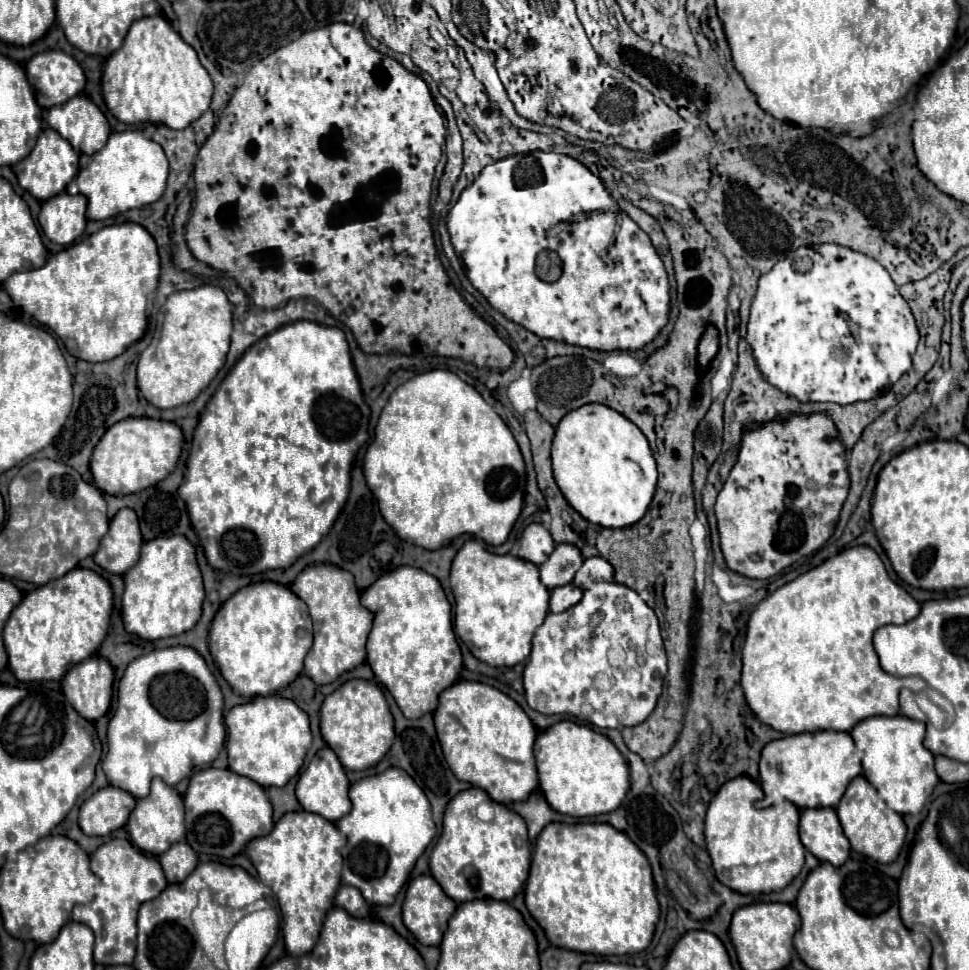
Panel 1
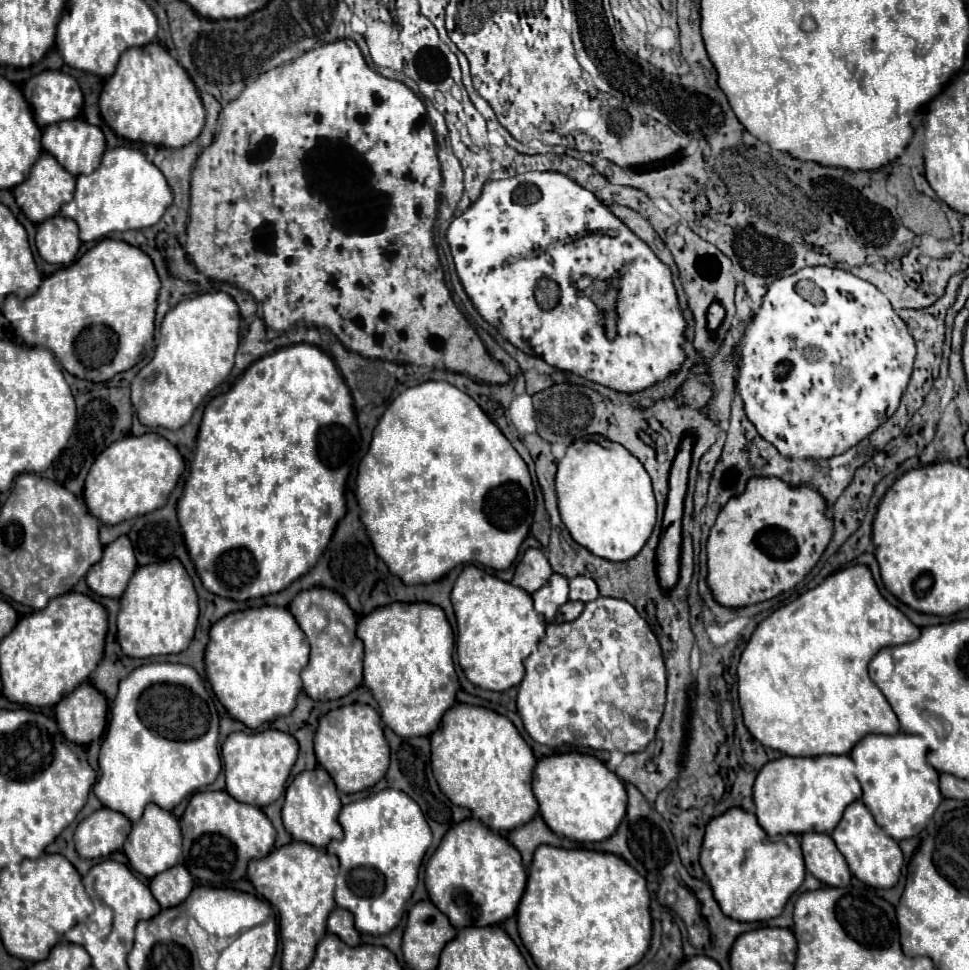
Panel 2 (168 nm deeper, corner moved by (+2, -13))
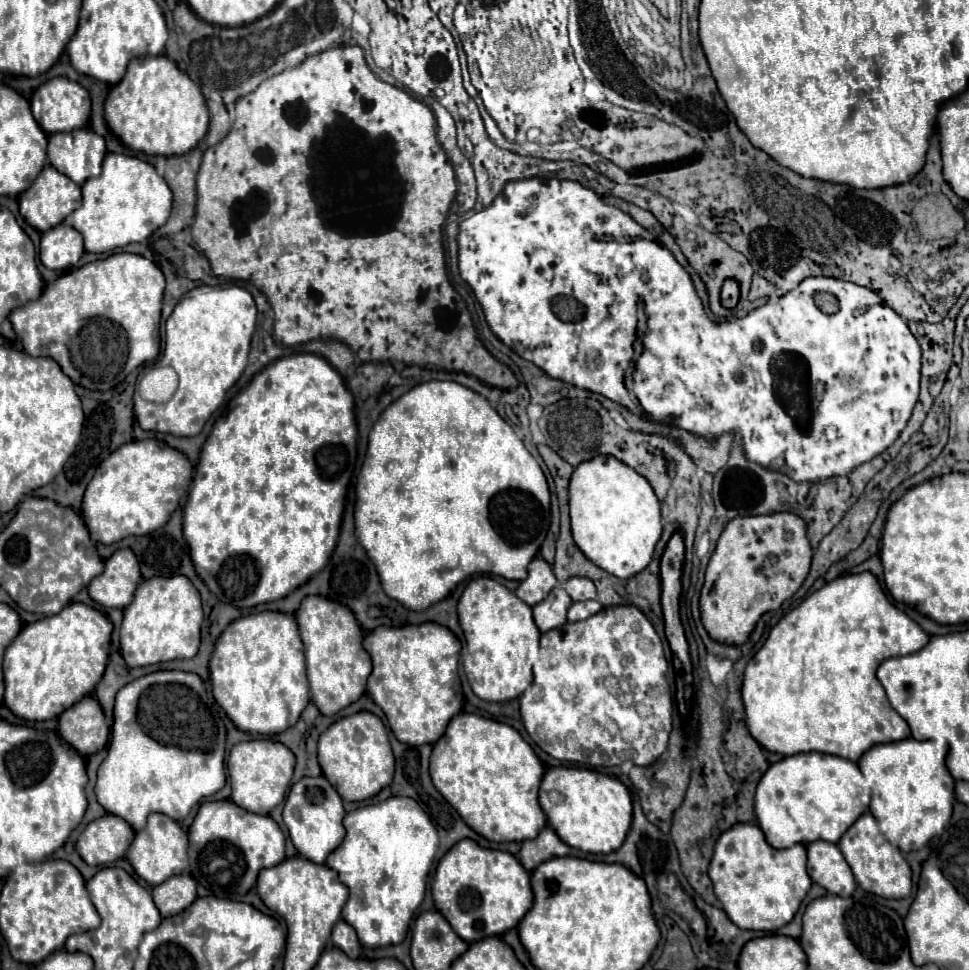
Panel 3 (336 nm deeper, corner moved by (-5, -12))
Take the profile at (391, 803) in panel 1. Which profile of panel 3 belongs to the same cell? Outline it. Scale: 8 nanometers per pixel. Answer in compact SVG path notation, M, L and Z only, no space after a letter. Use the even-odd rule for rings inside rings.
M390 796L380 804L358 808L344 818L346 838L326 864L340 872L350 890L342 918L352 924L362 946L378 948L404 940L414 910L422 904L428 872L438 848L438 832L426 812L408 796Z

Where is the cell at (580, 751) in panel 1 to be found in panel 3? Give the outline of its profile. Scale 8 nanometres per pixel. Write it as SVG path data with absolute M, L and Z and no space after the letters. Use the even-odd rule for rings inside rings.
M550 768L540 784L540 806L560 840L590 854L608 854L620 848L632 824L628 788L618 778L588 768Z

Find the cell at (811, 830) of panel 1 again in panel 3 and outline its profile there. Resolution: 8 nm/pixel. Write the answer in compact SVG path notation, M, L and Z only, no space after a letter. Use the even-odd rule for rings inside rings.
M816 840L806 846L808 850L808 874L810 878L838 896L852 896L856 880L840 848L832 842Z

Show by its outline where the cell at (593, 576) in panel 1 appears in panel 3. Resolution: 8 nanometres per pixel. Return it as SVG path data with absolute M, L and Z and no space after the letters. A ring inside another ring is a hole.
M570 578L568 582L562 584L562 588L570 594L570 598L574 602L580 602L580 600L590 600L590 598L596 598L596 586L592 584L592 580L588 578Z

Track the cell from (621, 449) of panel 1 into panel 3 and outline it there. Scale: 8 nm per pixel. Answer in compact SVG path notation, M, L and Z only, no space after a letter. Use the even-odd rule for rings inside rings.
M616 456L580 462L570 478L572 536L596 566L618 578L630 578L648 566L662 534L660 502L650 482Z

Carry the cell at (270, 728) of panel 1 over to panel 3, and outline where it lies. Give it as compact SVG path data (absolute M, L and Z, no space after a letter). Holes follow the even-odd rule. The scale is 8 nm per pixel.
M274 740L238 742L228 756L228 774L232 784L230 800L244 810L268 814L274 806L278 806L284 800L284 794L294 774L294 764L296 764L294 752L280 742Z

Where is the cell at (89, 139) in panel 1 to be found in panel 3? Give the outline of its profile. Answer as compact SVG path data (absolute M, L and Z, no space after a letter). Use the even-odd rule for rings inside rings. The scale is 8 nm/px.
M90 128L58 132L50 134L48 138L48 162L76 184L84 184L84 180L96 178L102 170L100 166L104 156L106 142Z

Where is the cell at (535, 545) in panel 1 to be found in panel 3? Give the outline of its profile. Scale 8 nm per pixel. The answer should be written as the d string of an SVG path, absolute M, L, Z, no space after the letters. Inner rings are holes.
M536 556L530 566L528 566L528 578L520 582L520 586L516 588L516 596L520 600L524 600L526 604L534 606L538 604L540 600L544 600L544 596L548 596L548 592L558 584L554 572L552 572L552 566Z

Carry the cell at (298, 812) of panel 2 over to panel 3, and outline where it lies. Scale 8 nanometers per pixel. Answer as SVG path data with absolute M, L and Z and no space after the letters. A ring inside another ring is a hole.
M306 776L306 778L298 780L290 788L290 794L284 804L284 824L288 828L292 844L296 846L296 850L302 856L308 856L308 860L316 860L318 864L322 864L326 860L326 856L332 852L332 848L338 848L342 844L344 814L346 812L344 812L340 794L332 788L332 784L324 776L316 776L316 778Z

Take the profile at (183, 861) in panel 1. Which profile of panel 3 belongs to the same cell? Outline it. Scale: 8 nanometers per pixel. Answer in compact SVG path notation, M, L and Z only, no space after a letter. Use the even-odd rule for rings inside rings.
M188 872L180 876L172 876L162 884L154 886L152 896L164 918L174 916L176 912L182 912L184 908L188 908L192 900L196 900L196 880Z

